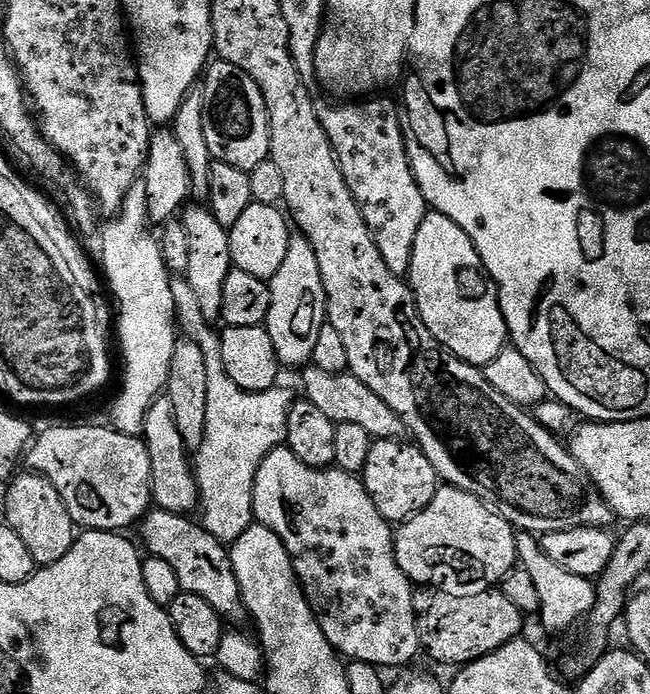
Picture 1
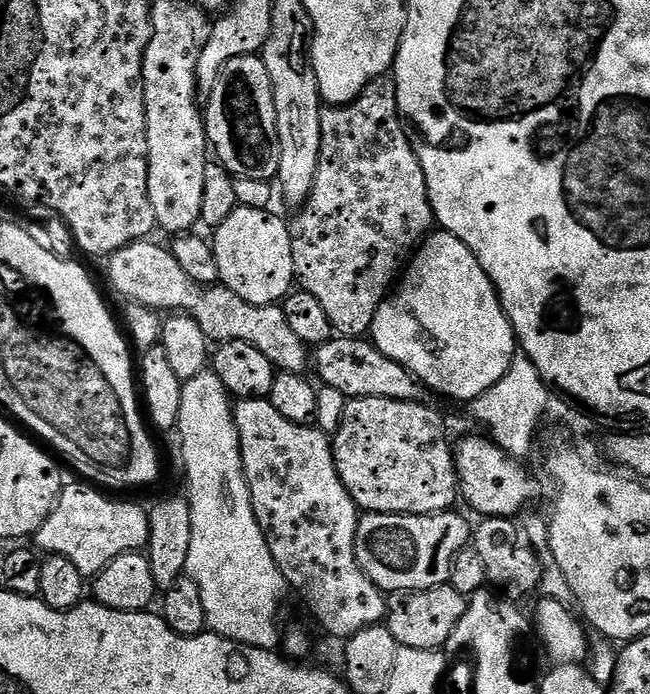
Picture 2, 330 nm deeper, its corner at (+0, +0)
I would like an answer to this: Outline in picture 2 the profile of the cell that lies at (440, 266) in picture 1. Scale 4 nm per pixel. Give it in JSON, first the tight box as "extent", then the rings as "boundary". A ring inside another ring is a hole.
{"extent":[370,230,518,402],"boundary":[[[443,230],[433,231],[416,249],[403,269],[402,279],[374,314],[370,339],[386,358],[394,358],[394,362],[406,366],[410,374],[424,383],[425,389],[432,391],[433,388],[440,396],[465,402],[477,400],[494,382],[502,379],[518,352],[516,333],[486,270],[478,266],[478,258],[470,254],[466,242]]]}

